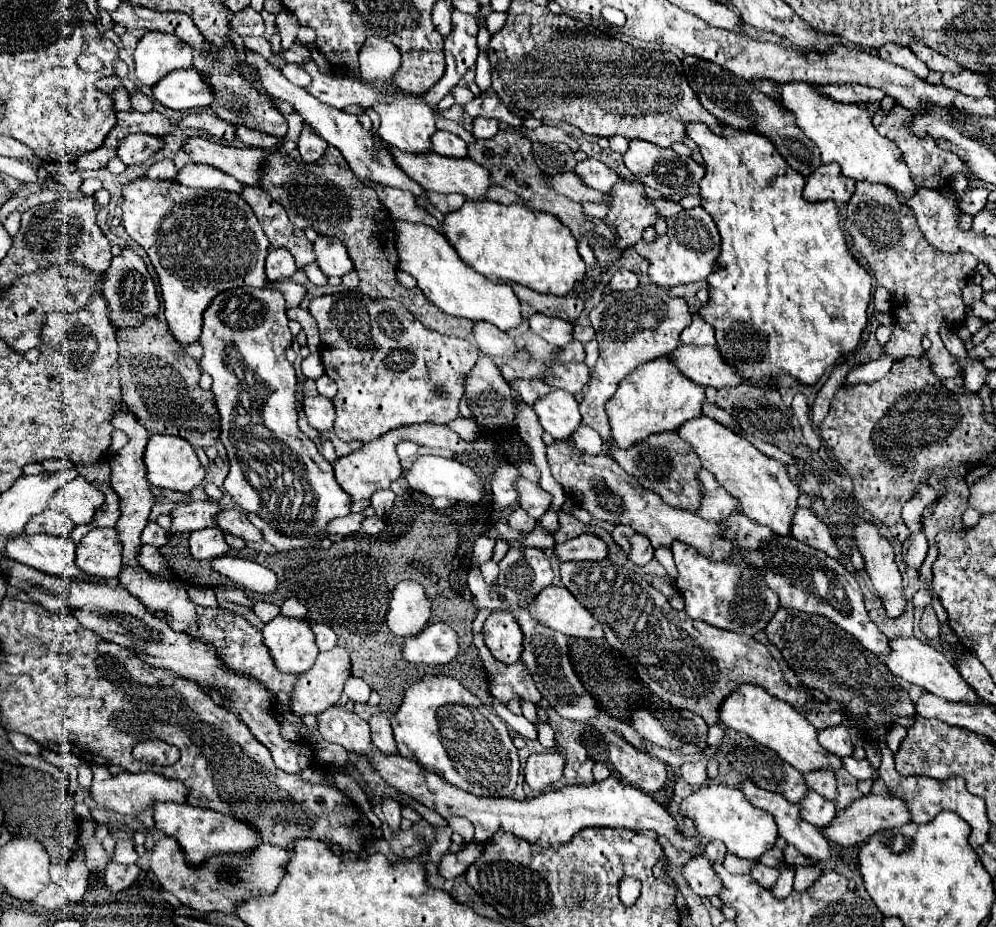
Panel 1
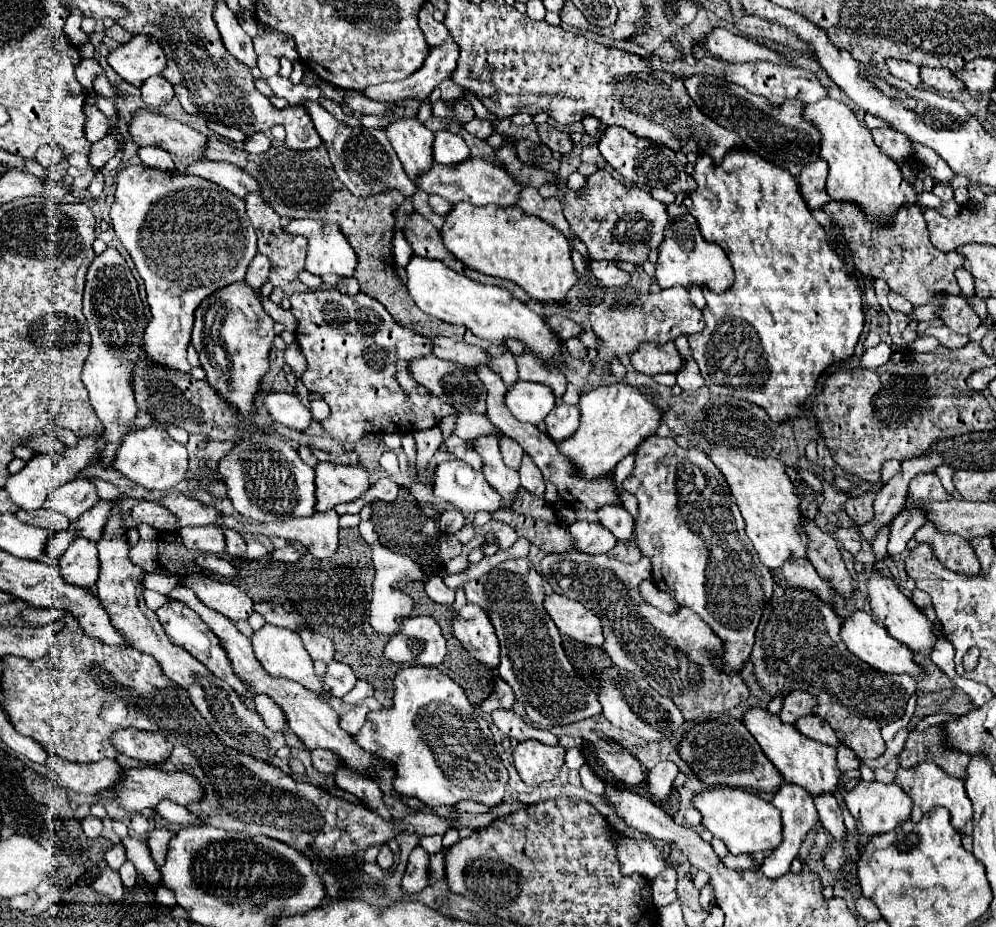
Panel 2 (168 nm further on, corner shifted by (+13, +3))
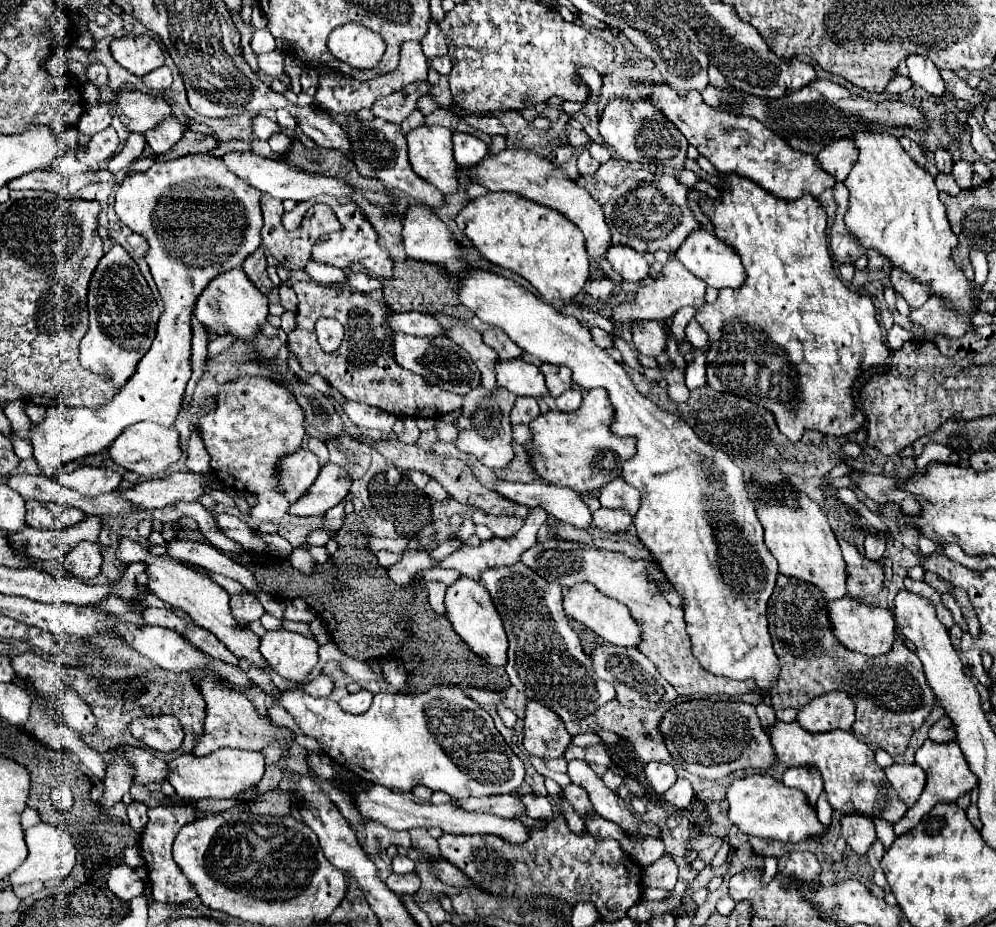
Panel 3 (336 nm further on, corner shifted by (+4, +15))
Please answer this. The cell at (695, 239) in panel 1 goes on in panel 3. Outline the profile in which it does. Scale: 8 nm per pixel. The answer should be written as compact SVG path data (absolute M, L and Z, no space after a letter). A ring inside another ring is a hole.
M698 228L698 230L690 232L690 236L674 252L674 258L680 260L694 276L702 278L708 286L718 288L718 290L720 288L740 288L746 278L740 254L730 244L720 240L714 232L708 232L706 228Z

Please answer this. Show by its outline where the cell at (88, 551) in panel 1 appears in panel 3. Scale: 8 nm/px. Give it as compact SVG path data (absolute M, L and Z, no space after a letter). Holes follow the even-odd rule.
M80 542L74 550L70 550L64 558L64 568L82 580L96 578L102 566L102 552L96 542Z

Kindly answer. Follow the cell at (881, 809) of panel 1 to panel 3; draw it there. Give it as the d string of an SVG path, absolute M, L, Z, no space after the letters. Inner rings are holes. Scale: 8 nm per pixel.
M892 764L884 772L886 772L888 782L896 790L898 798L908 808L912 808L926 784L926 776L924 776L922 768L918 768L916 764Z

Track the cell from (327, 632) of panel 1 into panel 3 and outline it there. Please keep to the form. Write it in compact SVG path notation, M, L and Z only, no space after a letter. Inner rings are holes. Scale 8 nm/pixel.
M170 540L168 542L168 554L172 558L186 560L186 562L198 564L198 566L202 566L206 570L212 570L212 572L218 572L222 576L228 576L228 578L240 582L250 592L256 592L256 594L262 592L258 580L254 578L254 574L248 568L232 562L224 552L220 552L212 544L190 542L190 540L182 540L182 542Z

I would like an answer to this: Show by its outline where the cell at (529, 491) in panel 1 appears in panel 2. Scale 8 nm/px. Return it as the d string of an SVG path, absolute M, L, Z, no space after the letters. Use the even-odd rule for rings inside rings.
M487 434L487 436L479 436L473 440L473 450L477 454L481 454L483 460L483 476L485 480L503 496L505 500L505 508L511 508L511 500L515 496L515 492L519 490L519 472L513 468L507 468L503 464L503 456L499 452L499 444L497 444L497 436L495 434Z

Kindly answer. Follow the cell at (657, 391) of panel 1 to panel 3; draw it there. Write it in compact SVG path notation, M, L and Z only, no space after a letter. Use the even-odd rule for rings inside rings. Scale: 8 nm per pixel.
M604 388L588 390L578 412L564 414L558 410L550 410L546 414L540 414L534 422L530 422L530 428L534 432L534 458L530 458L534 470L540 474L540 478L544 482L574 488L580 494L588 494L590 490L602 488L608 482L612 482L614 478L620 478L622 476L622 464L626 460L630 460L636 452L636 438L614 434L610 430L612 420L614 420L614 408L612 408L610 398L608 398Z

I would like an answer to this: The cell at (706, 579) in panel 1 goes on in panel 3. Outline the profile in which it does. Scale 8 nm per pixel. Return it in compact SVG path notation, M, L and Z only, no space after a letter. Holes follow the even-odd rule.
M442 268L442 272L456 278L456 294L460 304L472 310L484 324L502 328L524 352L540 358L540 362L568 366L572 370L572 380L578 386L584 386L586 390L608 390L610 402L614 404L612 430L620 436L638 438L636 454L622 468L624 480L642 492L642 504L634 516L638 538L646 548L650 548L666 580L670 580L684 598L686 630L692 638L694 656L708 672L716 676L728 676L734 680L754 678L760 690L770 690L778 676L778 662L768 634L766 604L778 578L778 562L764 544L764 528L756 518L754 502L748 498L744 472L724 450L714 448L712 444L698 438L680 416L664 412L652 400L640 396L628 372L592 342L588 328L584 328L574 316L558 314L548 302L524 290L512 278L504 278L486 270L450 272Z

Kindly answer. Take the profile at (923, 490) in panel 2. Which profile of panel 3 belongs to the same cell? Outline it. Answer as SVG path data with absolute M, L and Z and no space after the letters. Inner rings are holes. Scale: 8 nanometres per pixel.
M926 444L924 452L916 458L916 468L920 472L926 472L926 468L934 462L942 462L942 464L958 464L958 454L942 444Z

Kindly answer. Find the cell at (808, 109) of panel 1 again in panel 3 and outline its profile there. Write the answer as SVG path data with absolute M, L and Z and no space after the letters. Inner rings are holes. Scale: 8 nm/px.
M854 130L848 138L854 140L858 158L844 180L844 186L850 190L850 206L844 218L846 226L866 250L884 254L894 266L924 280L930 284L932 294L942 296L956 310L974 310L978 294L974 292L974 282L968 282L952 262L956 236L950 232L946 208L938 198L934 178L920 168L900 146L898 138L888 132Z

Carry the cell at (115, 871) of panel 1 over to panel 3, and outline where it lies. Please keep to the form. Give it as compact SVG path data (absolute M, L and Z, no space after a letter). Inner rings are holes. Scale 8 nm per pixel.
M118 864L110 870L108 888L124 902L130 902L138 894L144 894L144 882L126 864Z

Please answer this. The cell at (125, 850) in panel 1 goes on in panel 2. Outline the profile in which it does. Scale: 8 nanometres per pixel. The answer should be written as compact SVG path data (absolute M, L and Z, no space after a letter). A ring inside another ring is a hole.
M117 842L117 844L115 844L115 846L105 854L105 860L107 860L109 868L119 870L119 868L121 868L121 864L125 862L125 848L123 848L123 844L121 844L121 842Z

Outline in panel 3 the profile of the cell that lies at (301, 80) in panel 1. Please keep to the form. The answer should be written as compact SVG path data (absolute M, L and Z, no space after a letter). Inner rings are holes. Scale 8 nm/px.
M256 30L254 32L254 36L252 36L252 50L256 54L274 52L276 50L276 42L274 42L274 36L270 34L270 30Z

